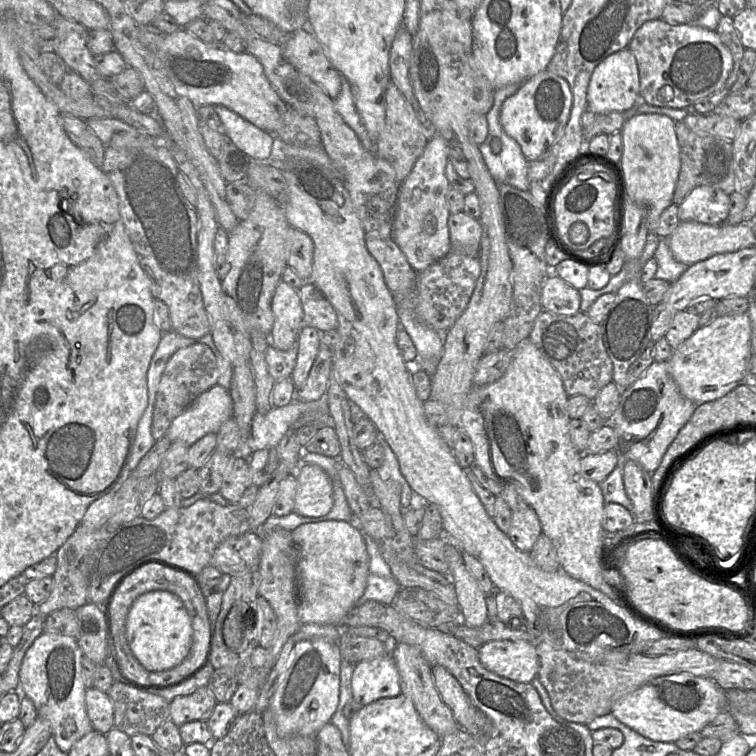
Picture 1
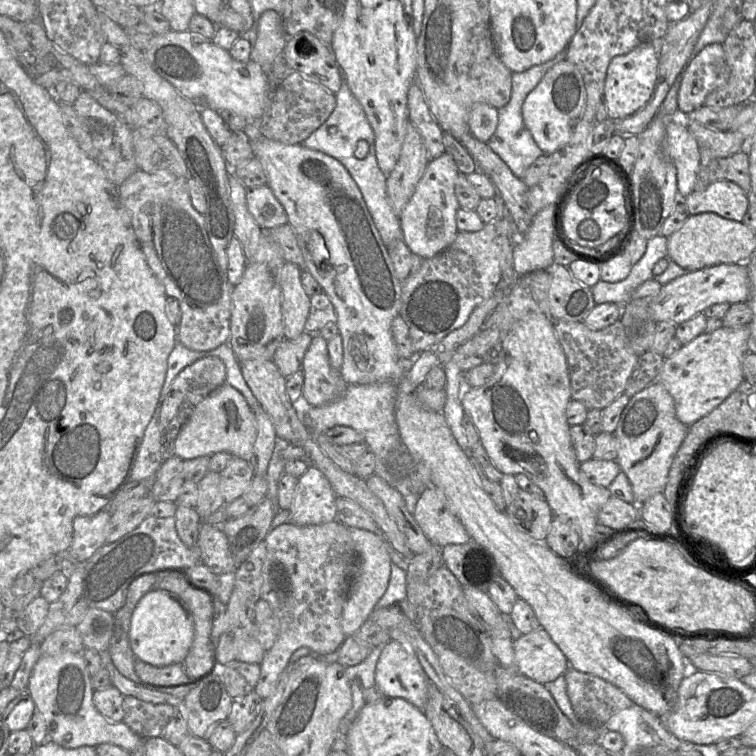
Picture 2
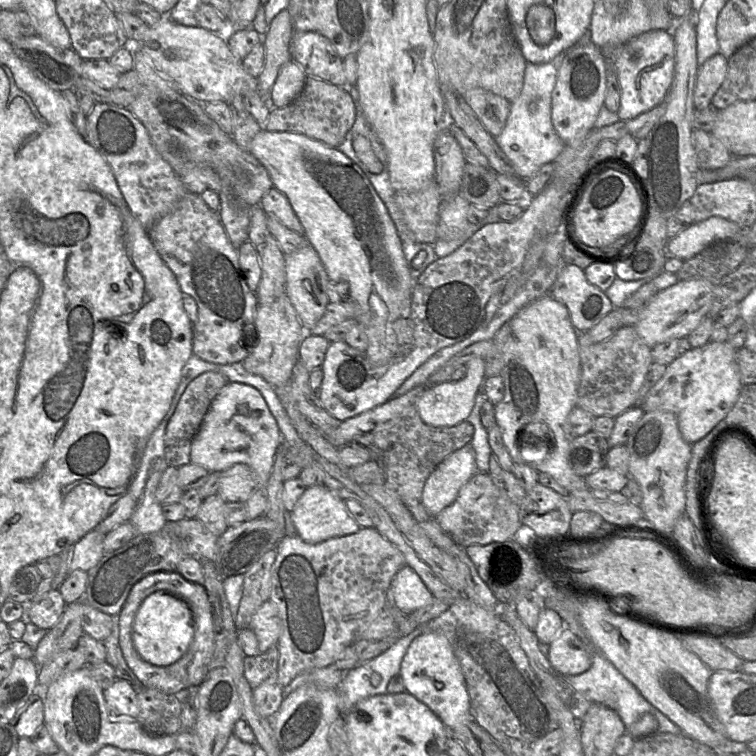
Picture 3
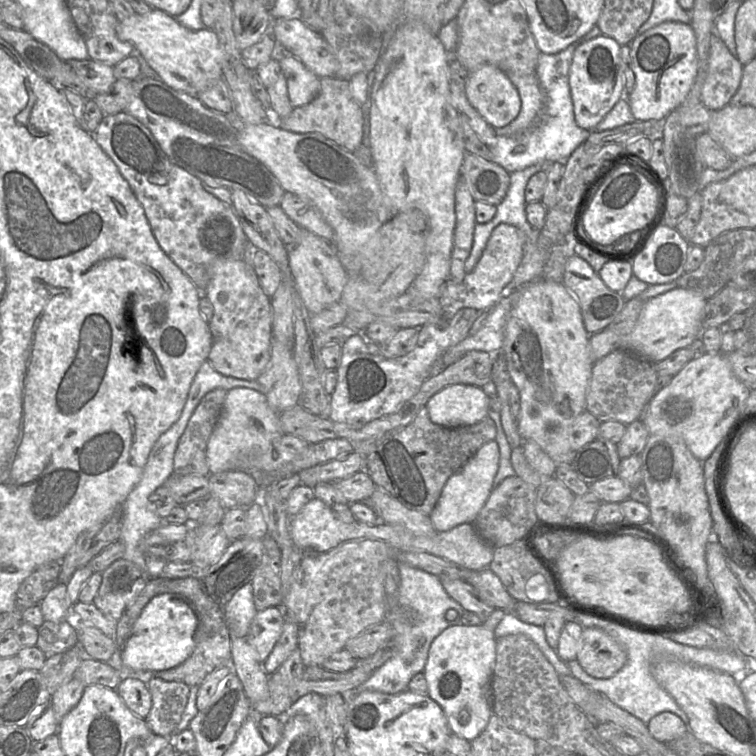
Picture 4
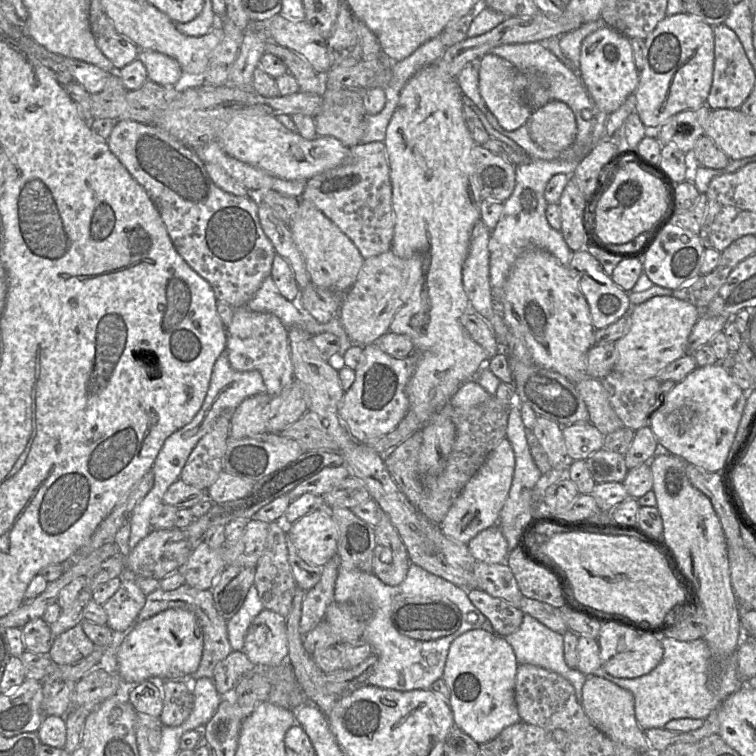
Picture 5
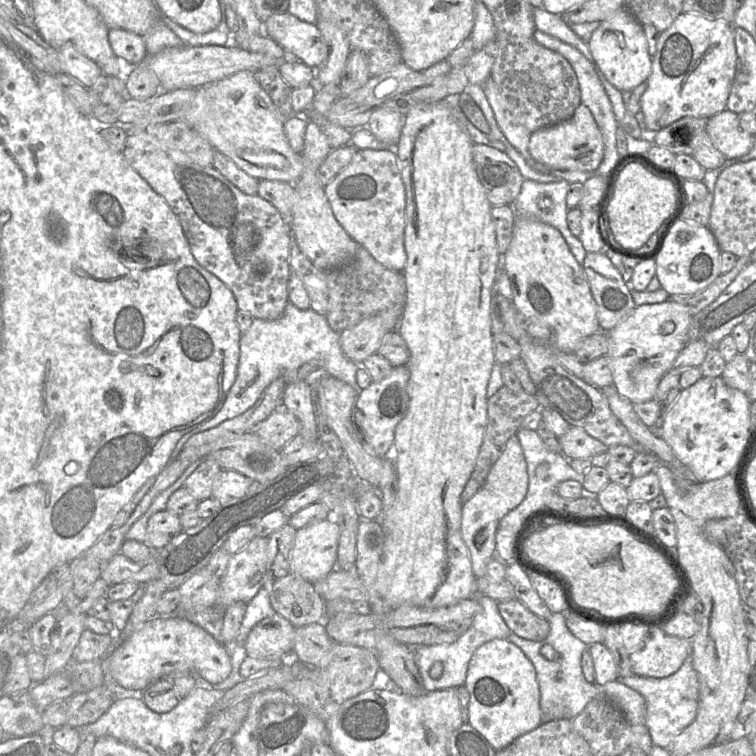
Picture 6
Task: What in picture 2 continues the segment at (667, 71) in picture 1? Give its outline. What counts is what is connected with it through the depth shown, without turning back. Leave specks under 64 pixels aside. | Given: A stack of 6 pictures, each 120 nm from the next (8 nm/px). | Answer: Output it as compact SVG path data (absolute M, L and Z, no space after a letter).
M720 43L709 44L694 54L679 77L678 110L688 114L704 105L706 96L723 86L730 68Z

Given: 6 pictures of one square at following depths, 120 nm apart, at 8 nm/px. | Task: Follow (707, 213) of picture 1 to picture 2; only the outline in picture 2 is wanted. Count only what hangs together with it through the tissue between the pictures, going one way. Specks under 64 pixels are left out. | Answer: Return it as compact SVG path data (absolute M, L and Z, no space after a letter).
M717 180L703 191L692 191L684 201L690 216L715 213L737 222L742 221L749 208L747 192L728 180Z

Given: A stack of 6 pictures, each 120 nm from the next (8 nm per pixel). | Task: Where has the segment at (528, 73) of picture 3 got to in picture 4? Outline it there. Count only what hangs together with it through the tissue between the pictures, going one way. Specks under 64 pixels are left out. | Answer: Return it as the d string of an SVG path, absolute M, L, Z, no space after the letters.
M596 25L581 41L569 45L556 54L540 54L535 69L545 96L545 107L536 124L518 136L496 135L490 147L492 161L503 167L510 174L544 162L564 162L590 135L591 131L580 128L575 122L571 91L569 86L569 70L576 47L583 41L601 35Z

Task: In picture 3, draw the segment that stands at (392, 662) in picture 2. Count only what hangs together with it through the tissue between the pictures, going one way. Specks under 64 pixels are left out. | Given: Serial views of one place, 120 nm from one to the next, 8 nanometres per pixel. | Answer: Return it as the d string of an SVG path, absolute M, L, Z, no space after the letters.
M426 629L420 637L415 638L403 657L398 675L403 680L405 692L433 711L448 730L474 721L471 715L472 703L460 664L443 634Z

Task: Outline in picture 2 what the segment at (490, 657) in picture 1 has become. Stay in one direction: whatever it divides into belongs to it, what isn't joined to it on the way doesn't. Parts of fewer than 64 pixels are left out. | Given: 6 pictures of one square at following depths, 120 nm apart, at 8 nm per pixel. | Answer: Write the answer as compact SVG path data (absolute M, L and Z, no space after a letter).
M542 628L519 635L513 640L513 651L517 671L539 684L557 680L570 668L563 652Z

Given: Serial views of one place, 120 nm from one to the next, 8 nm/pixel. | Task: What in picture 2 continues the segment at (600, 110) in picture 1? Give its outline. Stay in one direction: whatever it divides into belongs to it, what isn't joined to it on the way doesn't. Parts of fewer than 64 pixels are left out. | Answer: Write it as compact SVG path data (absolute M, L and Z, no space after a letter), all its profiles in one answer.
M643 43L627 54L613 58L608 66L603 93L603 100L607 107L608 117L620 121L641 110L652 98L658 78L659 43Z

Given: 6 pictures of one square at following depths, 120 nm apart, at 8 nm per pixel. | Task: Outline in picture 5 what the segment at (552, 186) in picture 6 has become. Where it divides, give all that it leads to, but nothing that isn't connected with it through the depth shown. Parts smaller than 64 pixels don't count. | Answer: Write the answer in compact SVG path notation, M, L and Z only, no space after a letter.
M568 149L566 151L566 157L560 158L558 160L530 160L523 162L516 167L516 184L511 196L503 203L503 211L501 217L495 226L495 228L490 232L487 249L489 252L489 264L491 273L491 285L496 294L496 302L498 303L498 292L504 286L509 271L516 261L517 257L525 250L530 248L538 248L549 252L554 255L563 265L568 266L572 256L573 251L569 248L565 242L560 231L553 229L548 223L545 212L548 206L548 202L545 199L544 192L549 180L557 174L572 175L576 166L580 160L585 157L583 153L577 149Z

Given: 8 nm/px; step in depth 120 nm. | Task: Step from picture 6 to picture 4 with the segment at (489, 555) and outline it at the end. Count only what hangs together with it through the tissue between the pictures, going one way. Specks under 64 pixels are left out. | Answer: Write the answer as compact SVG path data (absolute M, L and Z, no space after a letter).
M496 441L485 443L475 455L445 484L441 496L429 515L429 518L438 532L445 532L454 527L469 523L472 524L487 502L495 486L500 463L500 449Z

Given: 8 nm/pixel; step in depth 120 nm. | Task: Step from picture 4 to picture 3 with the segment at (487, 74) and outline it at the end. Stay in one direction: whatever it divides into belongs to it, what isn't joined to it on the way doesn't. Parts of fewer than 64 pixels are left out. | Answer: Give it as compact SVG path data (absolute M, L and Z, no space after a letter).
M472 88L465 94L466 103L486 130L496 137L506 124L511 101L484 88Z

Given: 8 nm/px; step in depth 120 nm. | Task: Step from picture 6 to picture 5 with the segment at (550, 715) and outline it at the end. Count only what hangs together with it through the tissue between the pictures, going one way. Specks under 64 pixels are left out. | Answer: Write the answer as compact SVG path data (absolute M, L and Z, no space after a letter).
M524 615L522 624L515 633L500 637L511 645L519 664L534 665L559 674L572 685L577 700L581 701L587 677L577 669L569 667L565 662L563 634L551 630L529 615Z

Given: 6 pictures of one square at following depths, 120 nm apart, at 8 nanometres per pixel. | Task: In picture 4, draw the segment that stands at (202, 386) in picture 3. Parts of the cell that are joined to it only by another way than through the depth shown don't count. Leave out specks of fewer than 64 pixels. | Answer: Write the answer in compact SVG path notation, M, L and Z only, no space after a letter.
M214 389L202 398L195 408L174 455L175 474L210 476L206 449L226 394L224 389Z

